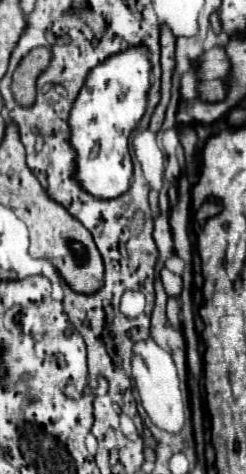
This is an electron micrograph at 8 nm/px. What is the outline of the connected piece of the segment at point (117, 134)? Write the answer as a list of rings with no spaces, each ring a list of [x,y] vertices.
[[[129,47],[101,65],[97,65],[85,79],[77,101],[69,115],[71,145],[77,153],[77,169],[73,177],[81,189],[97,199],[117,199],[129,191],[133,163],[127,139],[145,113],[149,89],[149,51],[145,47]]]

